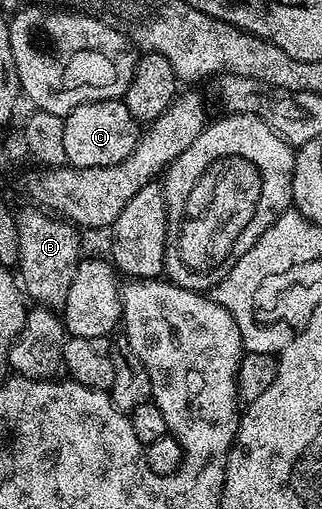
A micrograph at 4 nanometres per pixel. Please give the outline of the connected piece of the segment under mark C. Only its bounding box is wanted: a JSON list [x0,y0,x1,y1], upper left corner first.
[63,98,138,167]

